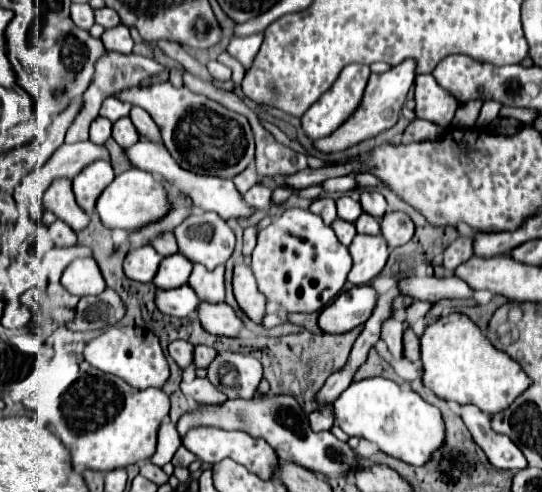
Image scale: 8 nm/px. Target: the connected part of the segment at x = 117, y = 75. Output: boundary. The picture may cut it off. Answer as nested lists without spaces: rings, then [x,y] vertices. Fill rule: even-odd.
[[[107,53],[105,57],[101,57],[101,61],[97,61],[97,69],[95,69],[93,83],[89,85],[89,89],[87,89],[85,95],[83,95],[85,107],[83,107],[83,111],[77,115],[77,119],[73,121],[73,125],[69,127],[67,137],[65,137],[65,143],[77,143],[77,141],[89,139],[89,123],[99,115],[99,107],[101,107],[101,103],[103,103],[107,97],[111,97],[111,95],[115,95],[115,93],[119,93],[119,91],[137,87],[137,85],[141,85],[147,77],[151,77],[151,75],[155,75],[155,73],[161,73],[161,71],[165,71],[163,65],[155,63],[153,59],[135,55],[135,53],[129,53],[129,55]]]

